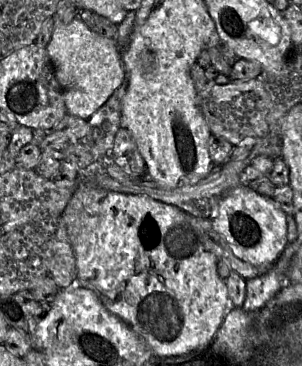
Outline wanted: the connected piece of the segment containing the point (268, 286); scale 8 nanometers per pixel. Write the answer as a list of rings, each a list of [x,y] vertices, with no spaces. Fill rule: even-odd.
[[[274,266],[265,274],[246,280],[246,297],[238,309],[257,312],[276,296],[285,283],[283,273],[276,272]]]

